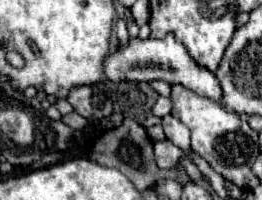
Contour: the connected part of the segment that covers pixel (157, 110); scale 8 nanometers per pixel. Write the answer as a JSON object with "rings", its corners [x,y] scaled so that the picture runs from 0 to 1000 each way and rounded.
{"rings":[[[611,480],[595,505],[595,520],[580,540],[580,565],[592,580],[622,590],[626,580],[653,565],[653,545],[656,545],[653,495],[626,480]]]}

